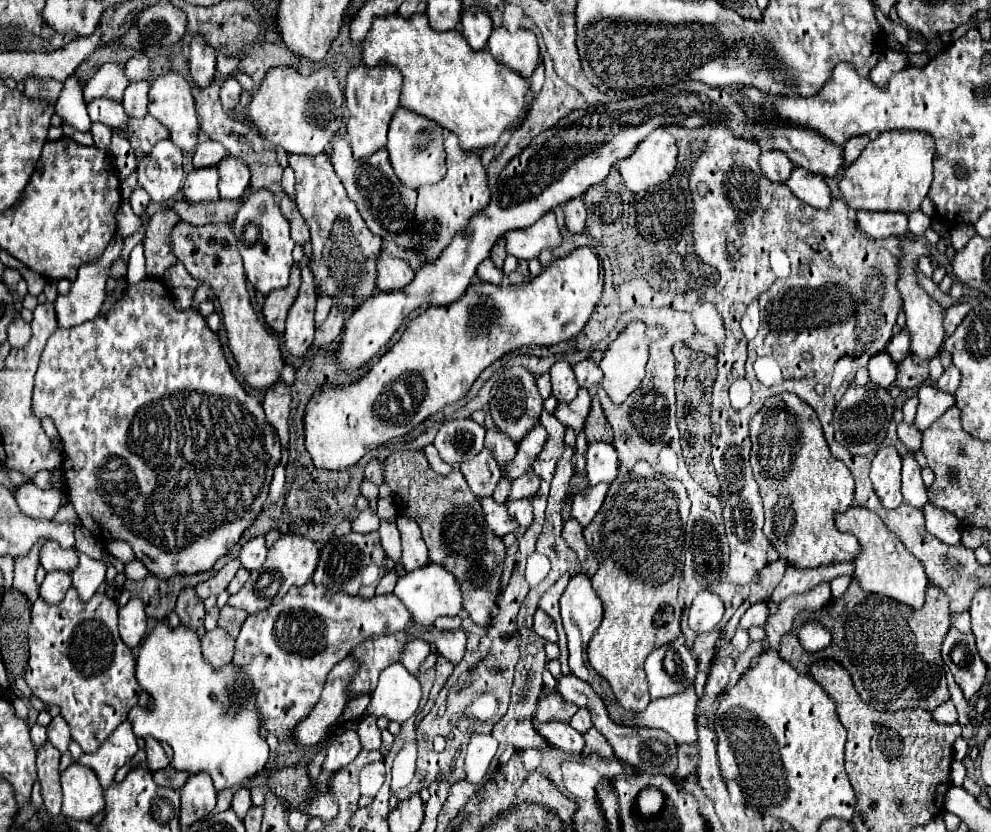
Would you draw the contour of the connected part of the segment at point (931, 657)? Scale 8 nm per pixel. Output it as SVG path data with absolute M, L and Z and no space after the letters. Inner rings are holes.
M853 579L841 597L831 597L829 603L825 607L821 607L819 611L811 613L809 619L817 619L825 627L829 627L833 639L831 639L829 647L815 651L815 653L809 653L801 647L795 633L785 633L781 637L781 651L779 653L789 663L793 663L793 667L799 673L807 673L811 663L815 663L819 659L835 659L851 673L851 679L853 679L855 689L859 691L861 699L871 703L873 707L883 707L883 711L885 709L897 711L899 707L927 707L927 711L933 711L949 699L945 669L943 669L943 661L941 661L941 643L943 643L943 639L949 631L949 625L951 625L949 623L949 599L937 585L933 585L933 583L927 585L925 605L923 605L923 609L915 611L915 609L911 609L895 599L875 595L875 593L865 593L859 587L857 579Z

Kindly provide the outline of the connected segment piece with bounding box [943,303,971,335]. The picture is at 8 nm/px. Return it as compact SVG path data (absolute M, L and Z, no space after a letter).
M957 303L945 311L943 325L945 325L947 335L951 335L951 331L955 331L955 327L963 321L963 317L969 313L969 309L971 309L971 303Z

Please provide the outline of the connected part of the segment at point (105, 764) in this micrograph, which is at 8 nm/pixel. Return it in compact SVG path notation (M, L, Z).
M123 721L95 753L83 753L77 763L93 769L101 787L107 789L115 777L115 771L129 763L137 749L137 737L131 731L131 723Z

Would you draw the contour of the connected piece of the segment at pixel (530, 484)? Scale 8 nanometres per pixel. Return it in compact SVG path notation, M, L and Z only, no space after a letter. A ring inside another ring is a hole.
M529 469L527 473L523 473L519 479L511 481L511 493L509 499L523 499L523 497L533 497L537 495L539 489L539 475Z

